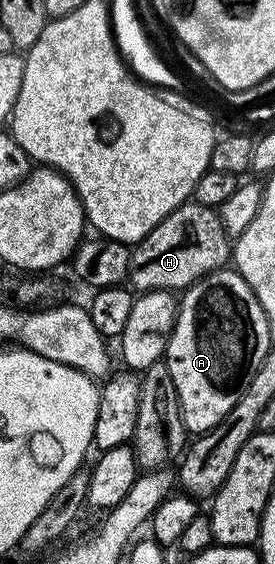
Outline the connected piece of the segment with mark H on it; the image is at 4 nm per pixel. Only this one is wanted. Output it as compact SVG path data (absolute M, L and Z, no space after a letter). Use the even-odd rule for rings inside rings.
M185 203L166 215L166 219L162 219L162 223L158 223L150 235L136 242L132 249L131 288L136 291L187 290L193 283L203 282L204 276L207 278L223 270L227 266L224 264L229 264L233 248L230 234L222 227L217 210Z

